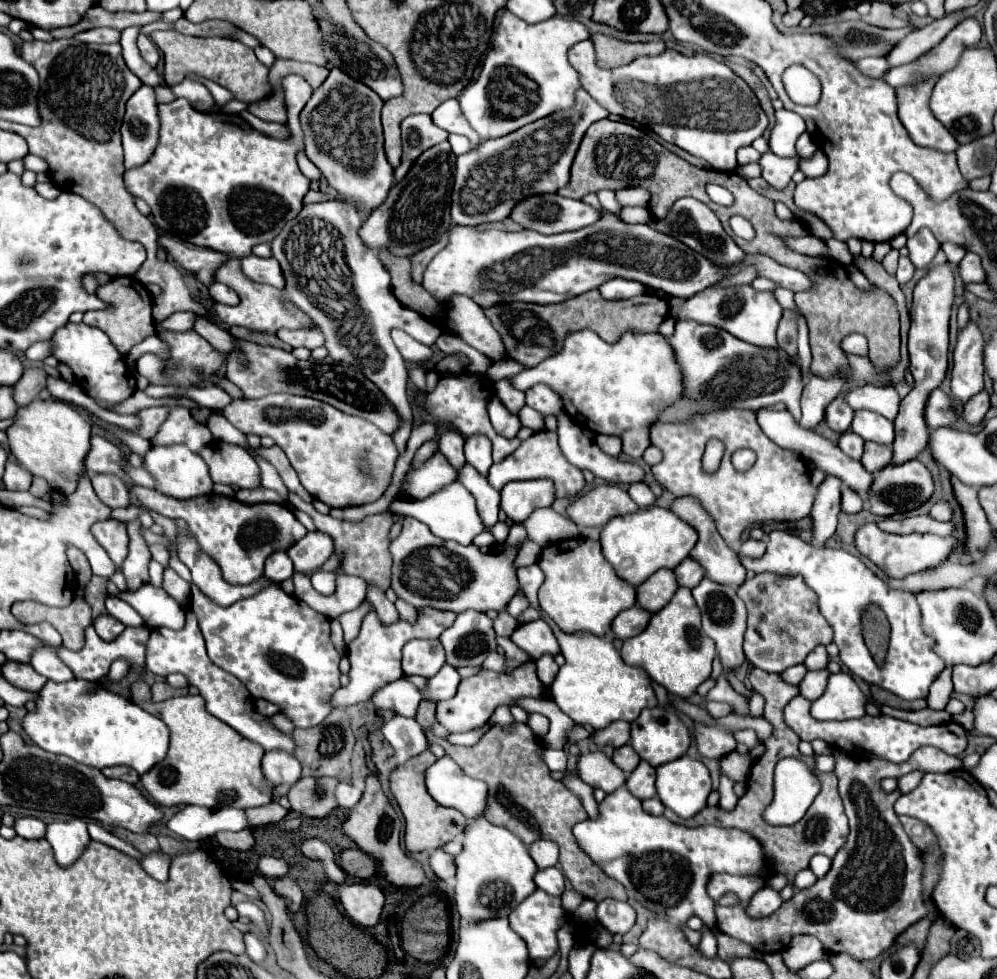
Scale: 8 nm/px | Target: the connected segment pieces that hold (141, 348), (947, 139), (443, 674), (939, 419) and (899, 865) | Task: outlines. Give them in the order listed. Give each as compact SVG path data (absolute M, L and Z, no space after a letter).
M150 336L150 338L146 338L144 342L140 342L140 344L136 344L132 350L130 350L130 354L128 354L128 358L132 360L132 362L136 362L142 354L146 354L146 352L152 352L152 354L164 354L164 352L168 352L168 348L166 348L166 344L158 338L158 336Z
M928 78L910 88L896 90L898 96L898 116L908 130L910 138L924 148L934 148L938 152L956 152L960 146L954 136L944 128L942 122L930 112L930 96L936 80Z
M446 664L436 676L428 678L428 688L424 690L424 700L440 702L440 700L452 698L456 694L460 680L462 680L460 674L450 664Z
M936 388L926 404L926 424L934 430L942 426L952 426L956 420L960 420L960 416L952 410L952 398Z
M932 746L918 748L910 760L902 764L886 762L880 758L860 760L838 750L834 750L834 756L838 790L850 820L850 838L834 856L830 872L818 878L810 888L798 890L790 900L782 904L780 910L766 918L752 918L746 914L752 896L762 888L762 880L758 876L714 874L708 882L708 894L714 900L720 900L726 892L736 892L742 900L732 908L716 906L718 930L754 946L754 950L760 954L780 952L786 944L790 944L794 936L812 934L822 940L826 952L830 954L846 952L858 960L870 960L888 950L896 936L910 924L922 920L930 912L938 914L938 908L932 904L932 900L926 902L922 894L922 852L912 844L898 820L898 814L894 812L894 802L902 794L884 792L880 780L890 776L904 776L914 770L926 773L958 770L962 768L960 758Z

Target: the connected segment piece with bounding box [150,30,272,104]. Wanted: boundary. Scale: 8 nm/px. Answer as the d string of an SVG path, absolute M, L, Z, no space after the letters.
M178 30L168 32L154 32L150 34L152 42L158 46L164 59L164 78L168 86L182 82L188 74L196 74L208 78L224 88L228 88L236 100L242 102L258 102L270 94L268 82L268 68L256 58L254 50L244 46L232 38L196 38L180 34Z

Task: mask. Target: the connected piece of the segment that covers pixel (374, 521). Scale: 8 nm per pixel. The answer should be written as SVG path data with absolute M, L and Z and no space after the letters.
M288 492L288 500L298 510L308 512L320 532L326 532L334 538L336 552L342 556L342 572L344 574L360 576L368 584L378 584L384 590L390 586L390 550L388 550L388 546L390 546L390 528L394 524L394 514L392 512L374 514L374 516L364 518L362 522L346 522L346 520L336 520L332 516L316 512L310 502L302 502L302 498L296 496L294 492Z

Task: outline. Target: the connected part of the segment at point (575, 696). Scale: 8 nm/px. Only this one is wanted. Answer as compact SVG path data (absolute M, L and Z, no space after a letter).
M552 620L548 622L554 628L560 652L566 658L566 664L558 670L554 682L550 684L550 692L554 702L562 708L562 712L576 724L606 728L610 722L616 720L632 722L640 716L644 708L658 706L650 676L646 676L642 668L628 666L610 640L604 640L590 632L564 634L560 628L552 624Z

